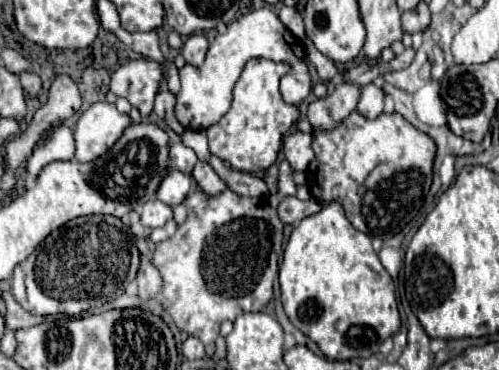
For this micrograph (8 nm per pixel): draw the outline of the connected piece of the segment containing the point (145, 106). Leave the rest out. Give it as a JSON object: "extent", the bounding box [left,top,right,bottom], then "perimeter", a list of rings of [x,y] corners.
{"extent":[109,60,163,118],"perimeter":[[[131,60],[123,66],[119,66],[111,74],[109,90],[115,96],[123,96],[135,106],[143,118],[147,118],[153,110],[153,98],[159,90],[163,78],[161,64],[153,60]]]}

